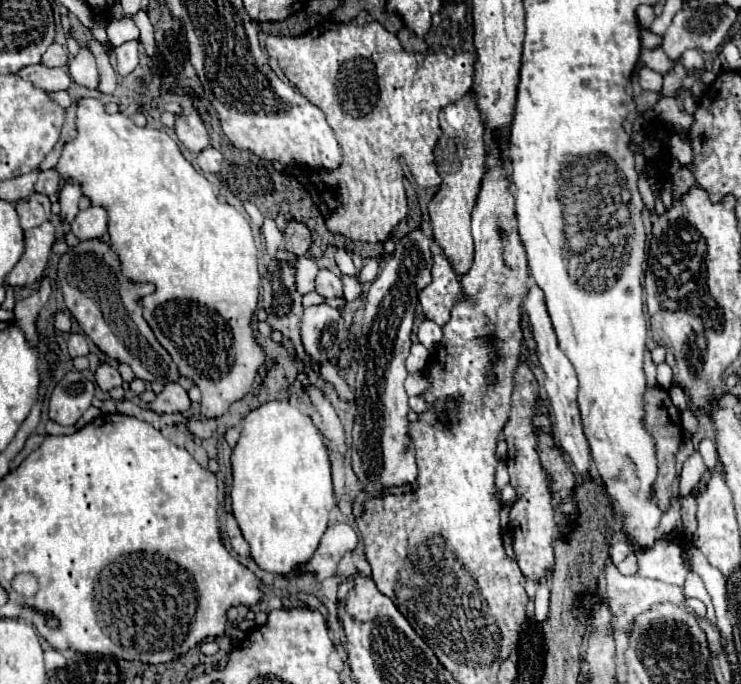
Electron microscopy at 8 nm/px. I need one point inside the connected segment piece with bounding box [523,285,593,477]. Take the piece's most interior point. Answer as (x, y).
(561, 384)

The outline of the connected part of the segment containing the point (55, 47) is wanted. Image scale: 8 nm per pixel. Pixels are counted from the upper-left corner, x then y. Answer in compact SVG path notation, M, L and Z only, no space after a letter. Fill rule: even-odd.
M53 41L53 43L47 47L47 51L43 53L41 63L47 65L47 67L63 67L63 65L67 63L67 53L65 53L65 49L63 49L59 43Z

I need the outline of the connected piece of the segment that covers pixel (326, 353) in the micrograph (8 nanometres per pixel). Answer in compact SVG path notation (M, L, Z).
M327 303L311 305L305 309L301 337L305 351L319 361L333 361L341 351L341 343L347 339L347 325L339 309L329 307Z

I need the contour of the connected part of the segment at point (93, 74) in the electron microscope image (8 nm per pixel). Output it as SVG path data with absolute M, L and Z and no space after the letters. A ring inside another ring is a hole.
M81 49L79 55L73 57L73 61L69 63L69 73L75 83L85 85L89 89L97 89L99 85L99 71L95 65L95 57L87 49Z

